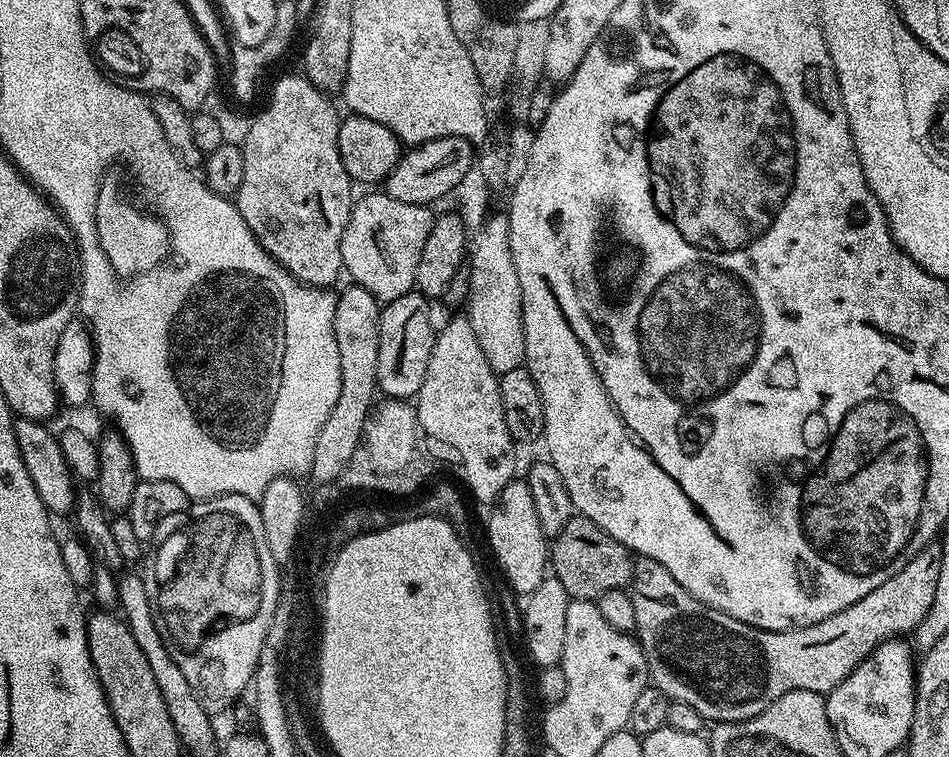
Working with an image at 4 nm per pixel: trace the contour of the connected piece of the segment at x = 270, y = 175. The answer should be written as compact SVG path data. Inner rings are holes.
M284 76L272 88L272 101L256 121L248 124L242 147L244 169L242 186L236 192L234 203L242 214L254 238L290 276L302 284L332 286L336 275L341 275L342 234L352 213L354 182L342 166L338 150L338 130L341 117L336 116L327 95L313 86L307 76Z

